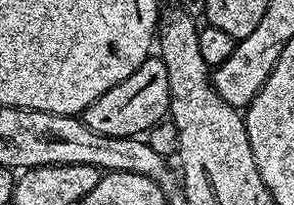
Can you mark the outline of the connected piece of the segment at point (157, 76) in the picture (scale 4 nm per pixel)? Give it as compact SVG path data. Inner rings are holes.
M151 56L128 76L128 80L120 80L116 88L108 88L104 96L100 96L94 103L83 110L80 117L82 122L92 132L100 132L100 136L112 136L113 138L137 138L145 135L145 130L150 130L163 117L164 119L170 113L170 93L168 92L168 68L164 68L164 60L160 56Z

